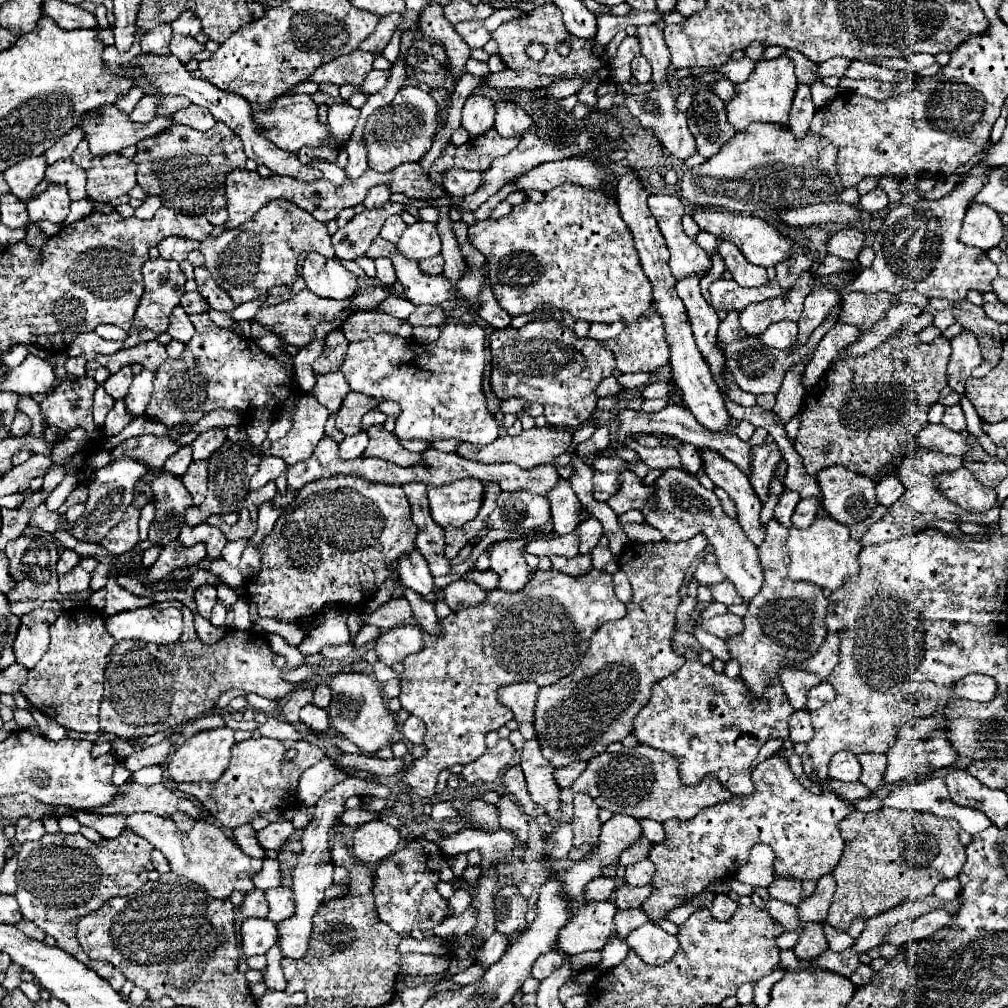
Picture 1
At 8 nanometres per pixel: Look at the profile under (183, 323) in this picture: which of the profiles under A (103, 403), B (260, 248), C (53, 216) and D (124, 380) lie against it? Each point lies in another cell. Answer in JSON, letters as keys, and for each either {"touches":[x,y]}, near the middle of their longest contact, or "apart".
{"A":"apart","B":"apart","C":"apart","D":"apart"}

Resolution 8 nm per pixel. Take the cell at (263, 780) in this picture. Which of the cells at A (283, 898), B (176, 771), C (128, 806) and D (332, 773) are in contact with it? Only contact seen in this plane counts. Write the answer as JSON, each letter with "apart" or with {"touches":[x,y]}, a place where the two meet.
{"A":"apart","B":{"touches":[214,780]},"C":{"touches":[181,793]},"D":{"touches":[299,777]}}

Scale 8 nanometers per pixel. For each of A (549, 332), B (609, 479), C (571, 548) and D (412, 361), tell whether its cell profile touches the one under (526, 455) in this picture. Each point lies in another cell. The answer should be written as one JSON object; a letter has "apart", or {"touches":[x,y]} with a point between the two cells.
{"A":{"touches":[560,427]},"B":"apart","C":"apart","D":{"touches":[480,444]}}

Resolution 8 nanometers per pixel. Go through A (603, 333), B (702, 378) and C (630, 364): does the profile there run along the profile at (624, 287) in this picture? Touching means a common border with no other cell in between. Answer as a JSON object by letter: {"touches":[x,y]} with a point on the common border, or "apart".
{"A":{"touches":[610,322]},"B":{"touches":[634,249]},"C":{"touches":[639,319]}}

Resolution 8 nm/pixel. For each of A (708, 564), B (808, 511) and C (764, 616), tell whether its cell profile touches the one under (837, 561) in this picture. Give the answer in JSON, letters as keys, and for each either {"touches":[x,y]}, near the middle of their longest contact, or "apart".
{"A":"apart","B":{"touches":[804,528]},"C":{"touches":[789,563]}}

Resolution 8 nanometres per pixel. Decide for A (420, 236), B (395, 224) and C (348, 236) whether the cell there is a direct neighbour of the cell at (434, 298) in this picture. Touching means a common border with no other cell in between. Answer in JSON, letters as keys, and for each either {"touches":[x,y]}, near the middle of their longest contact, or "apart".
{"A":{"touches":[404,254]},"B":{"touches":[387,240]},"C":{"touches":[371,245]}}

